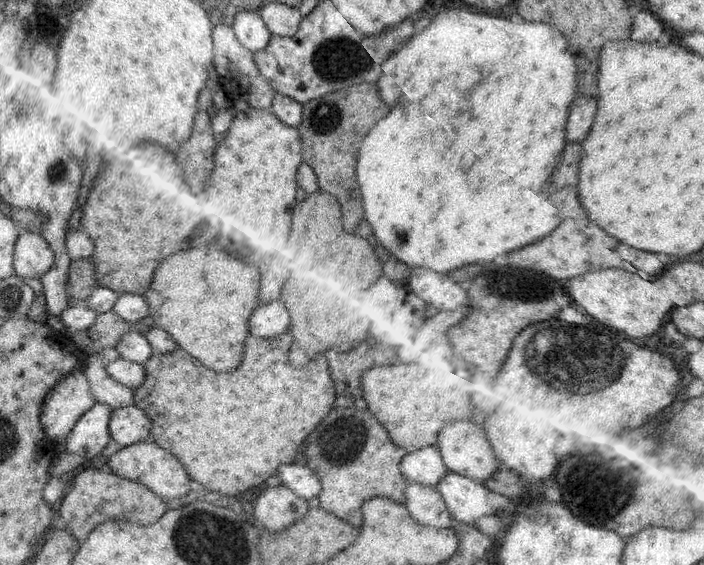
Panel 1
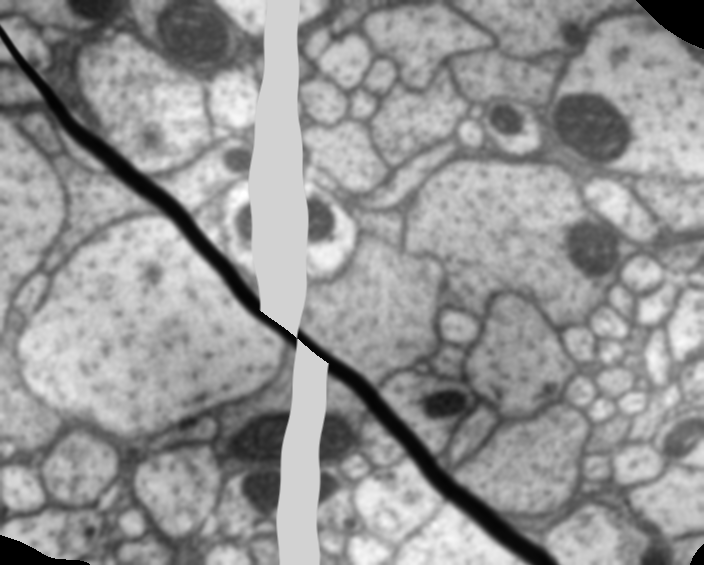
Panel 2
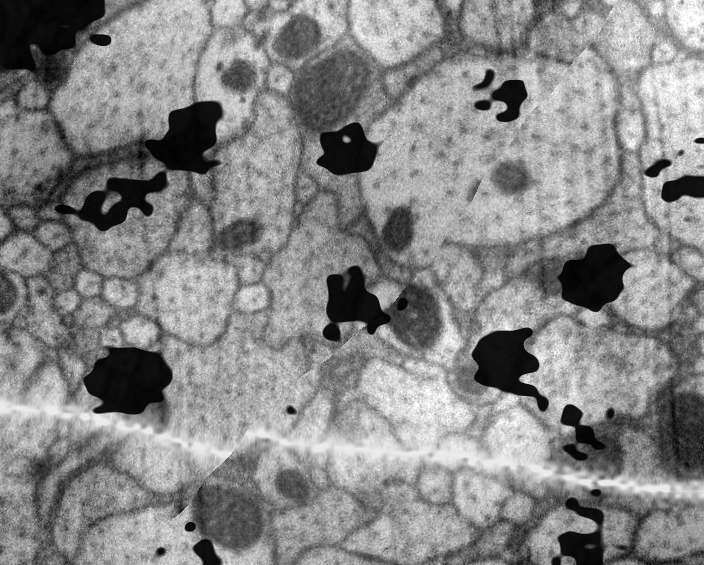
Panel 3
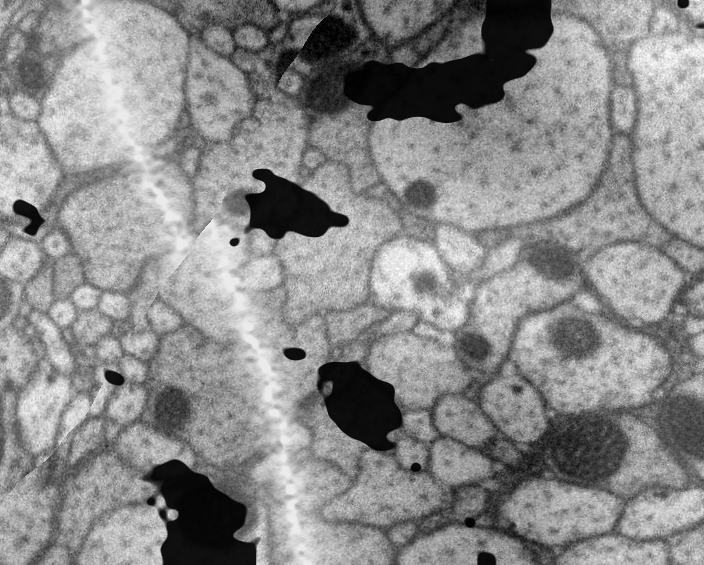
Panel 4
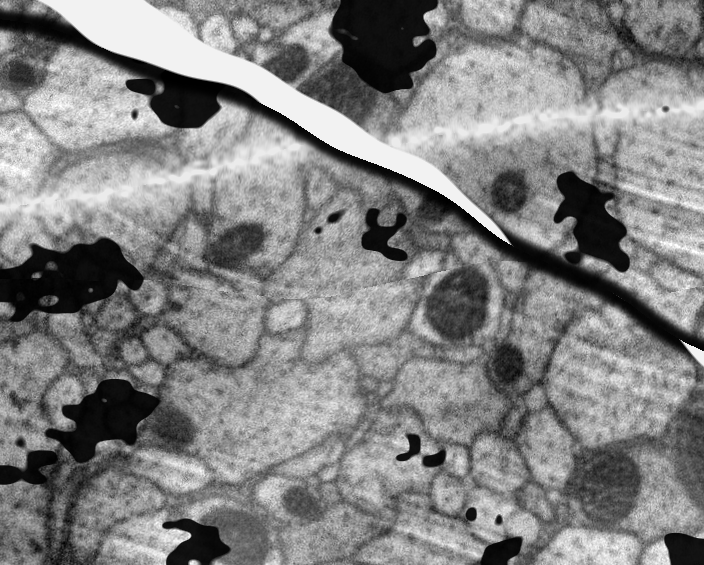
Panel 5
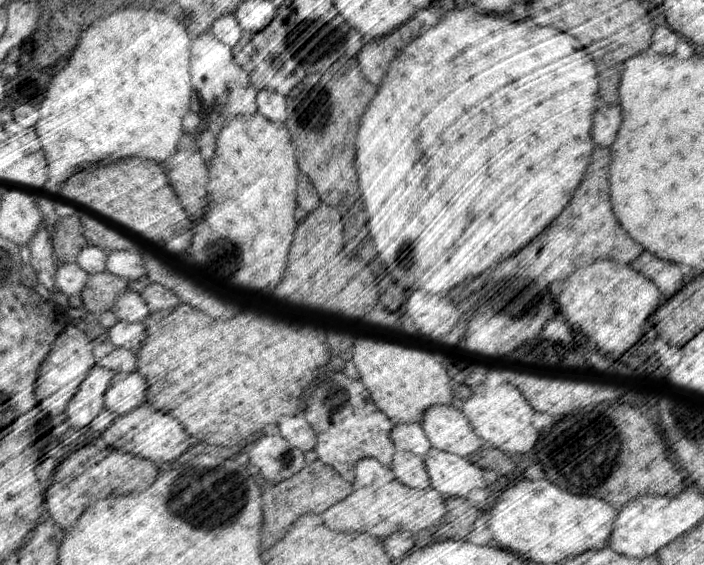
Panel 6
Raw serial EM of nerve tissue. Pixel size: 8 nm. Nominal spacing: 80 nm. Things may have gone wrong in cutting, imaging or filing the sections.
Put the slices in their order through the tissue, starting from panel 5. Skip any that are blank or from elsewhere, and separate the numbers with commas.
5, 3, 2, 4, 6, 1

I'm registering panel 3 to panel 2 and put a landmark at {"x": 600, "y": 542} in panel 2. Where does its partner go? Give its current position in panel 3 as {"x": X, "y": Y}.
{"x": 11, "y": 172}

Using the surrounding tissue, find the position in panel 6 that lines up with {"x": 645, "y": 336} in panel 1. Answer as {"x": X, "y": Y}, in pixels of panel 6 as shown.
{"x": 618, "y": 345}

